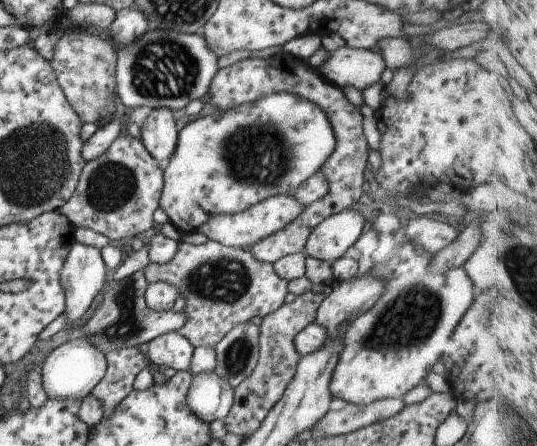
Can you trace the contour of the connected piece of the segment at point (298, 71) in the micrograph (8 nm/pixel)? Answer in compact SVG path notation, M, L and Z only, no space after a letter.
M277 52L273 57L268 59L264 57L256 57L256 59L242 59L236 65L219 69L212 79L212 85L208 89L210 95L210 104L218 107L222 111L234 109L239 105L252 103L260 100L268 95L278 92L288 92L299 95L304 99L308 99L315 103L326 113L334 135L336 135L336 147L332 151L332 155L328 155L326 163L318 169L322 171L322 175L326 177L326 185L328 191L322 199L310 203L304 207L304 211L284 229L260 239L258 243L254 243L251 247L252 255L258 261L266 261L273 264L284 255L305 251L308 235L314 231L314 227L326 217L340 213L340 211L350 208L360 199L363 194L362 186L364 185L364 171L366 163L368 163L368 142L362 131L362 115L360 110L354 106L346 98L340 87L332 85L330 81L326 81L318 71L306 63L302 63L300 59L287 55L286 53Z

